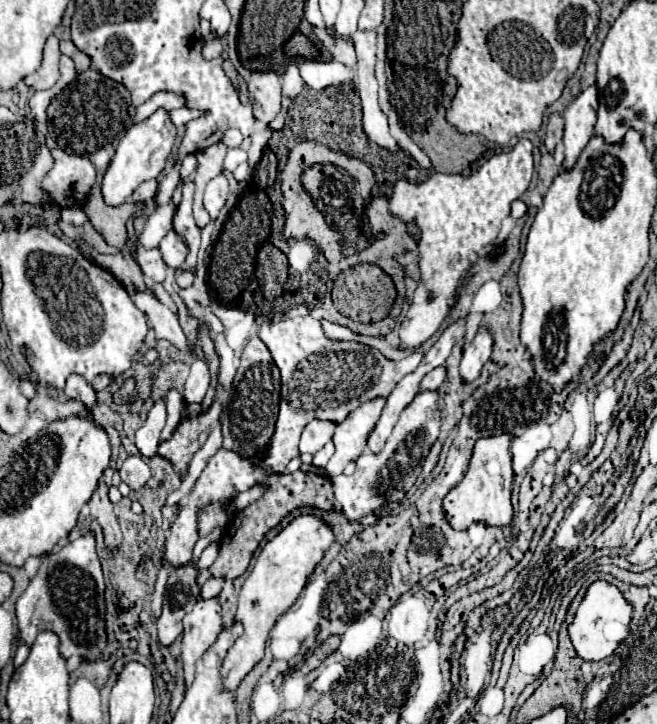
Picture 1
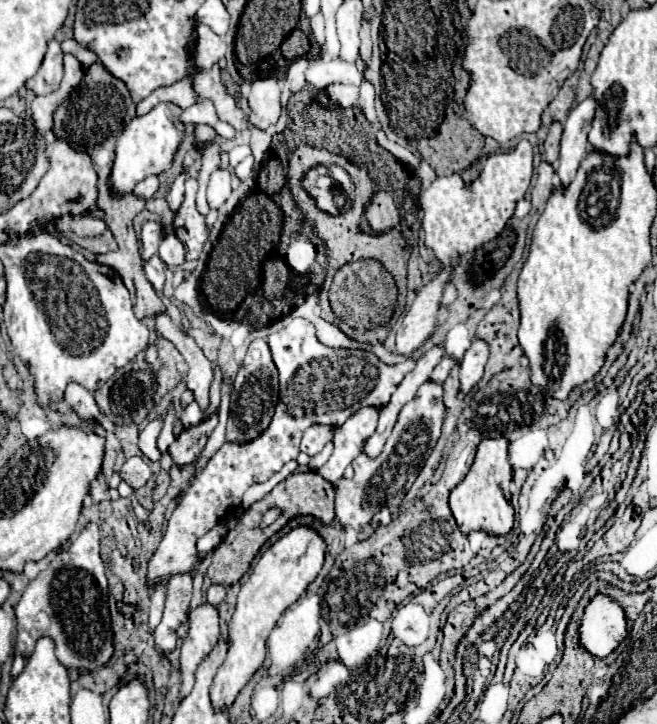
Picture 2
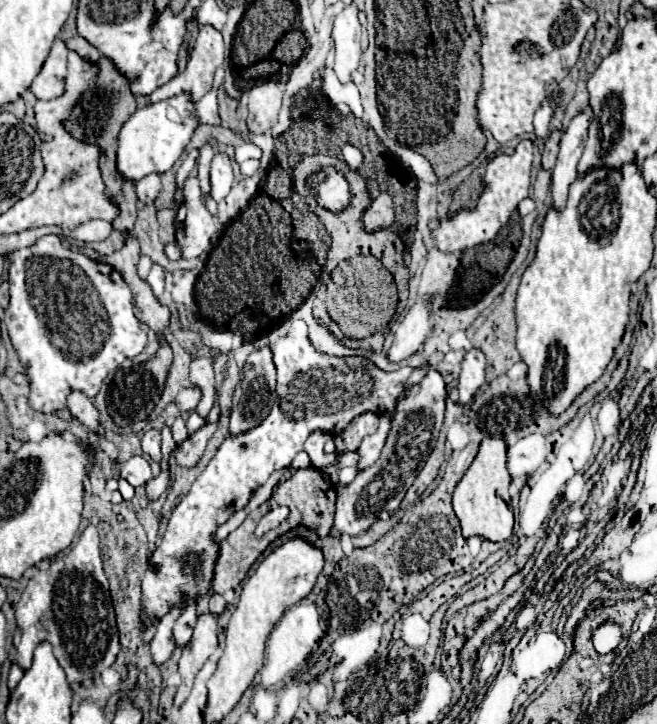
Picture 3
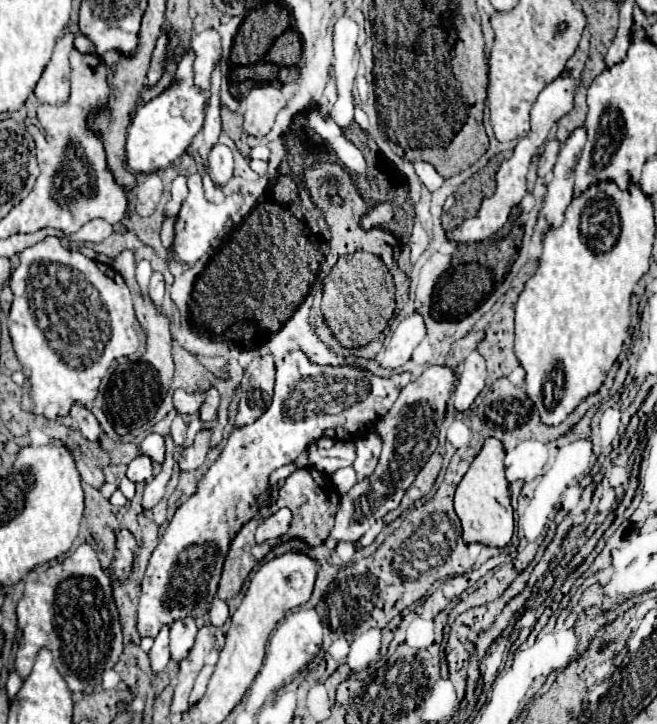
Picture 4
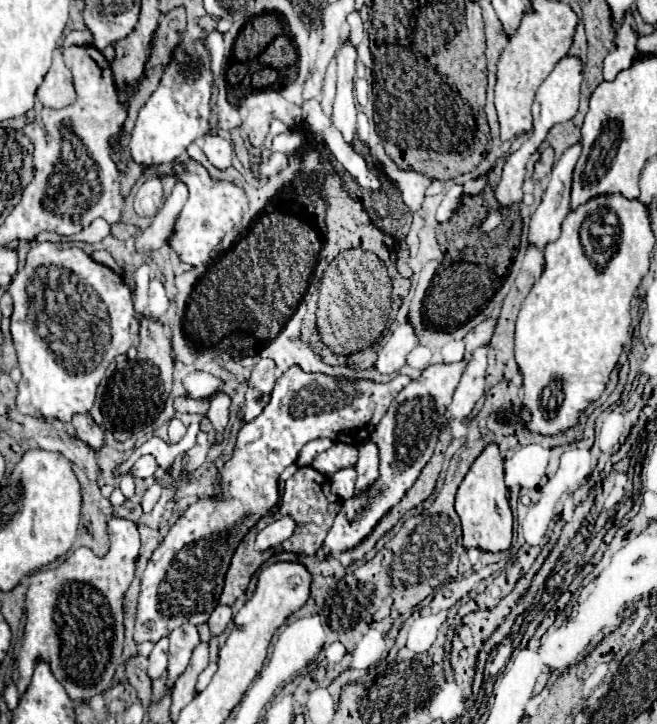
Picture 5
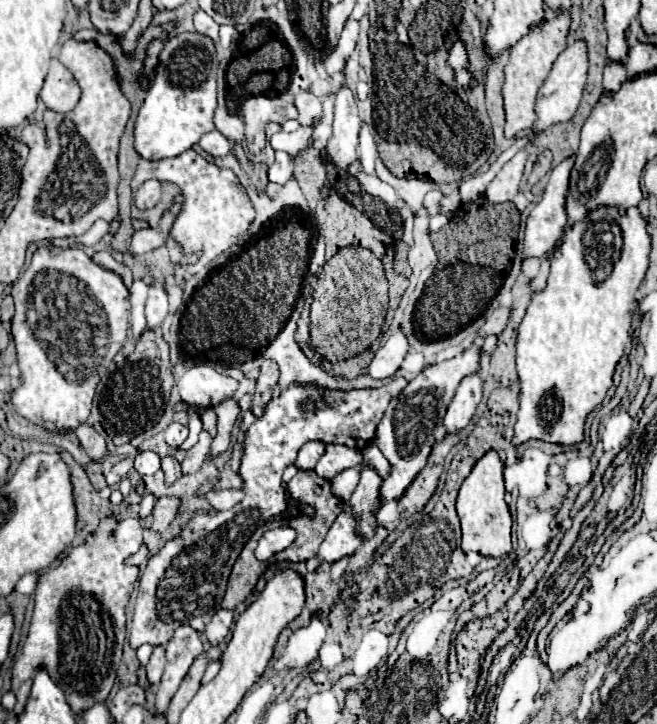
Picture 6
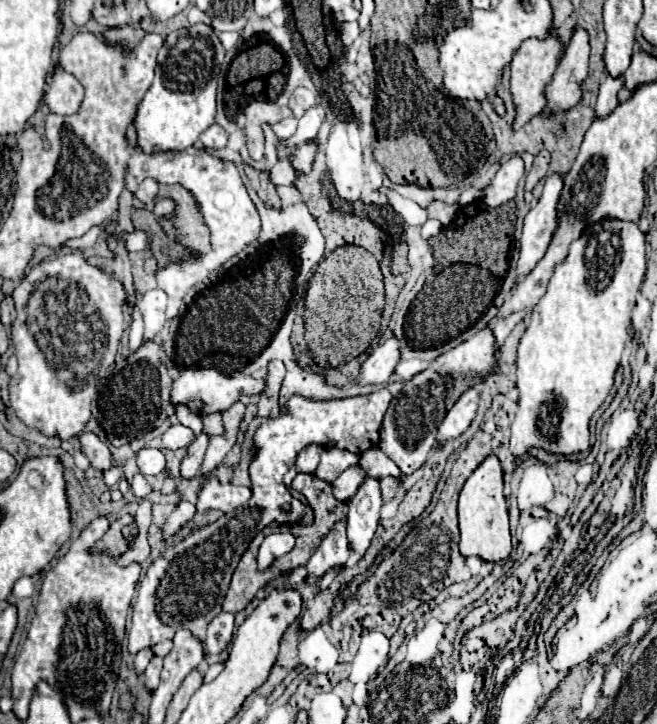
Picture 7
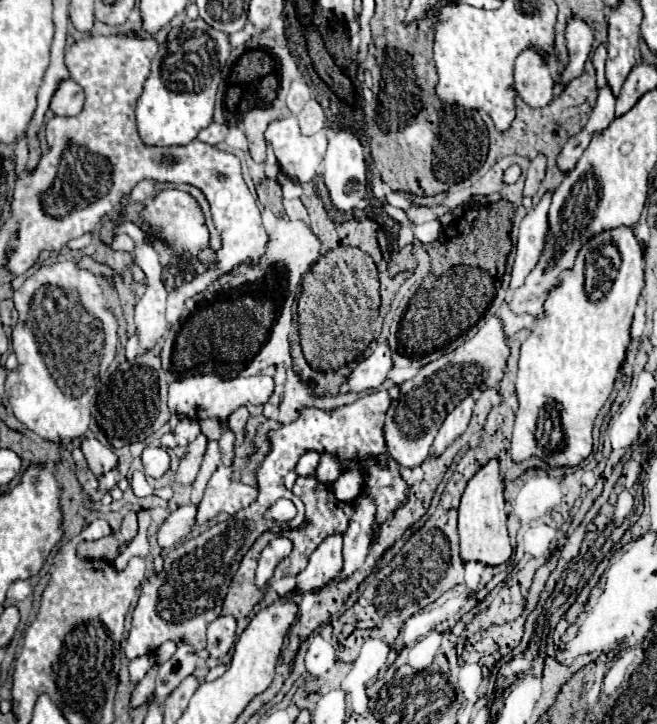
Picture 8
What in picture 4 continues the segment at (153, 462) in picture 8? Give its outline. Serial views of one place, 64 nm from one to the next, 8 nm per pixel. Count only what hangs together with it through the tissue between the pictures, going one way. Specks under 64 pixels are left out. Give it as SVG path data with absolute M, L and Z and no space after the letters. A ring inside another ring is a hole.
M148 456L134 458L126 468L126 478L130 482L146 482L152 478L152 460Z

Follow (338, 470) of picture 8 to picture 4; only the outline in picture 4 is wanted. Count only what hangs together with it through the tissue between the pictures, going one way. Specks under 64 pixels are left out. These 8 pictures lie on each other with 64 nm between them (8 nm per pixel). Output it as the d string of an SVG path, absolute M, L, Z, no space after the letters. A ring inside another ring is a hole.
M337 441L328 449L320 448L316 442L308 444L308 458L310 466L322 474L334 474L338 468L352 466L356 459L354 444Z

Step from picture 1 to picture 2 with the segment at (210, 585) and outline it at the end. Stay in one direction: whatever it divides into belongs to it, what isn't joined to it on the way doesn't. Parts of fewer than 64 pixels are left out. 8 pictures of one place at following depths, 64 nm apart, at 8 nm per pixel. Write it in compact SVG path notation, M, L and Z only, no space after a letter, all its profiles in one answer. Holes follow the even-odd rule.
M212 584L212 586L208 588L208 592L206 592L206 600L208 600L210 604L214 604L214 606L218 606L224 596L226 596L226 588L224 588L222 584Z

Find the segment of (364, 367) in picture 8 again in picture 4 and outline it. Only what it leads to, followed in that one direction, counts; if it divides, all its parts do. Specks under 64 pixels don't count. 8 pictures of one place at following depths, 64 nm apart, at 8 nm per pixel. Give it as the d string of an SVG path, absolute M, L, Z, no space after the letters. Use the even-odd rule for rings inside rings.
M414 312L412 316L406 316L394 330L390 346L378 356L380 364L384 368L402 366L404 362L410 360L414 348L422 342L424 336L426 336L426 324L422 320L422 314Z

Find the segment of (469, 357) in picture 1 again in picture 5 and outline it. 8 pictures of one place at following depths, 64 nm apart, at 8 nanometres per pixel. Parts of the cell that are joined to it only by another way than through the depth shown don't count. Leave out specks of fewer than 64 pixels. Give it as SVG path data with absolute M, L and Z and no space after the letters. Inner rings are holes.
M482 346L472 352L466 364L466 370L450 404L450 418L464 420L470 416L474 404L484 394L484 374L486 374L486 348Z

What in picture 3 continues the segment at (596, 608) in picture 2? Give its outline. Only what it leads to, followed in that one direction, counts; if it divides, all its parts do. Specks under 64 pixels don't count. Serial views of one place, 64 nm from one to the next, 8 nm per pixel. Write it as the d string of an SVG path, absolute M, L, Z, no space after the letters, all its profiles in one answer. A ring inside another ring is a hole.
M606 620L592 632L592 646L598 654L612 652L622 642L622 628L620 624Z

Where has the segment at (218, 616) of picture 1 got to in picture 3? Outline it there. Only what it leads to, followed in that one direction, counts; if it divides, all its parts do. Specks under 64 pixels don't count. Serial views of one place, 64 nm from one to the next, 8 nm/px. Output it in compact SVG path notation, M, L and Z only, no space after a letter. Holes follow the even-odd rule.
M212 612L200 614L190 642L182 648L182 658L180 658L182 684L178 686L178 692L174 696L176 708L188 698L196 672L202 668L202 664L216 648L218 648L218 616Z

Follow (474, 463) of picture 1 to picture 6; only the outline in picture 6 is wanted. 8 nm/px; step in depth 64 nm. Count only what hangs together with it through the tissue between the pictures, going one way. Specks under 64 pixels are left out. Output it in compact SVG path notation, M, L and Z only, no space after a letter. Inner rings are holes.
M488 450L472 468L468 478L464 480L456 510L462 524L462 550L464 552L480 552L484 556L506 556L512 550L510 544L510 528L512 528L512 516L508 510L508 504L504 500L504 478L502 478L502 460L494 450Z

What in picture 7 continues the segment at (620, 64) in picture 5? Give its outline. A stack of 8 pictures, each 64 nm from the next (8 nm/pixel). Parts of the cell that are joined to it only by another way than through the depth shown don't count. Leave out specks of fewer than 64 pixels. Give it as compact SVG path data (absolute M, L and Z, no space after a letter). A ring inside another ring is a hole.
M604 74L604 80L600 82L600 94L596 104L596 116L606 116L614 104L618 104L618 92L624 88L624 76L610 76Z

